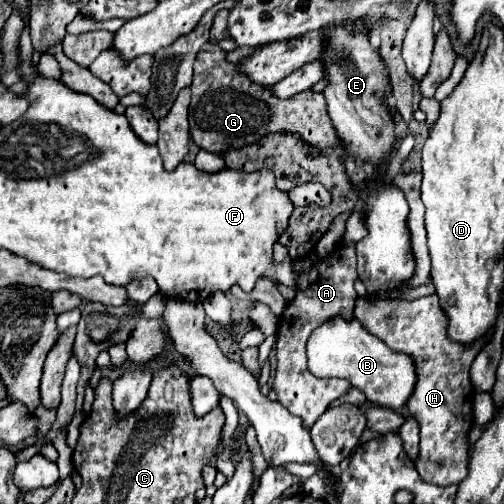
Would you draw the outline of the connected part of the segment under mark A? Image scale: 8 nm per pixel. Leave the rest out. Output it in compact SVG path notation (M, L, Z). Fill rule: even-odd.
M338 242L336 250L322 262L314 264L308 274L300 274L298 286L296 286L296 298L286 306L280 328L278 328L278 344L276 344L276 358L278 368L274 376L272 390L278 396L278 402L292 412L294 416L302 418L304 428L310 428L328 408L332 400L336 400L340 394L348 392L350 383L340 378L316 378L314 374L308 374L306 364L306 342L314 328L324 324L324 320L342 316L342 318L354 318L352 308L356 300L354 280L356 274L356 252L354 244Z

